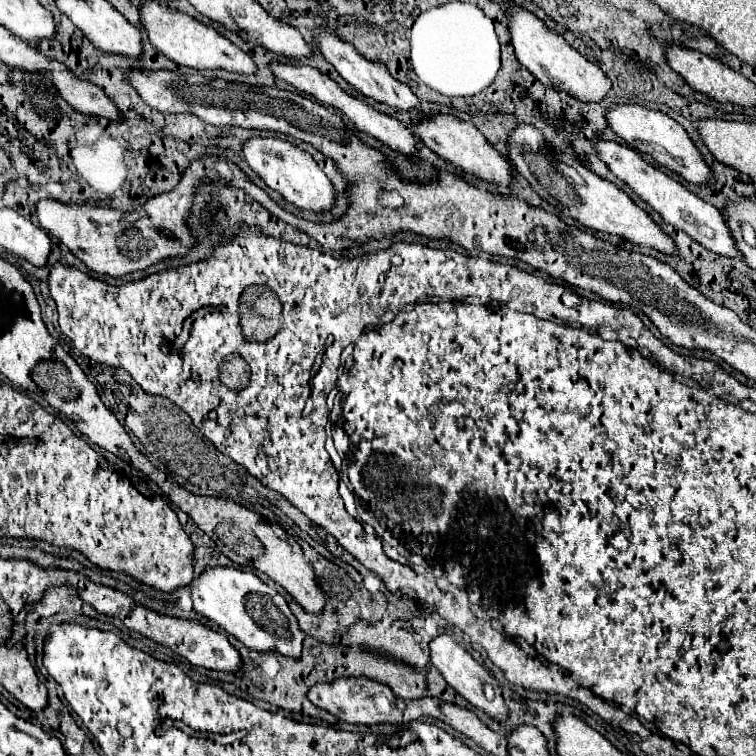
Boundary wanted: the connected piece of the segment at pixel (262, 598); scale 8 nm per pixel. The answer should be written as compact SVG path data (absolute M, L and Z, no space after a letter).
M208 566L190 586L192 606L198 614L214 620L222 630L236 636L246 648L258 652L278 652L298 658L302 652L302 630L286 600L256 574L232 566Z

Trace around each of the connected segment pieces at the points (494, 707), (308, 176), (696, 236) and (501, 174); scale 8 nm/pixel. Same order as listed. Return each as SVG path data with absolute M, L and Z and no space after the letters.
M438 634L436 638L430 640L430 662L440 670L440 674L444 676L444 680L446 680L460 696L464 696L470 704L474 704L476 708L482 708L488 716L492 716L492 718L496 718L496 720L502 720L502 718L506 716L506 706L504 706L504 702L502 702L502 694L498 692L498 694L496 694L496 700L488 700L488 698L484 696L484 692L482 692L482 682L480 682L480 680L490 682L494 688L498 688L496 680L490 676L490 672L488 672L482 664L478 664L478 662L470 656L470 652L468 652L466 648L462 648L462 646L460 646L458 642L454 642L450 636Z
M248 138L242 144L242 154L248 166L260 174L260 178L276 192L280 192L288 202L304 210L328 210L334 204L334 188L326 174L318 168L308 152L292 146L280 138Z
M592 140L592 146L594 146L598 158L606 164L606 168L616 178L620 178L626 186L630 186L634 190L634 194L640 196L650 208L654 208L664 218L664 222L672 224L676 230L684 230L692 240L700 242L704 248L708 248L716 254L738 256L738 250L734 248L734 240L732 240L732 236L726 228L724 216L718 208L700 200L696 194L692 194L688 188L684 188L678 180L666 176L658 168L644 162L644 158L630 146L624 146L624 144L612 142L612 140Z
M436 112L436 114L426 114L422 122L410 122L408 130L422 142L426 144L432 152L436 152L440 158L448 160L450 164L462 168L468 174L474 174L482 180L492 180L500 186L510 184L512 176L510 176L510 162L500 156L490 144L488 140L476 130L476 126L472 122L460 120L454 114L446 114L446 112Z

